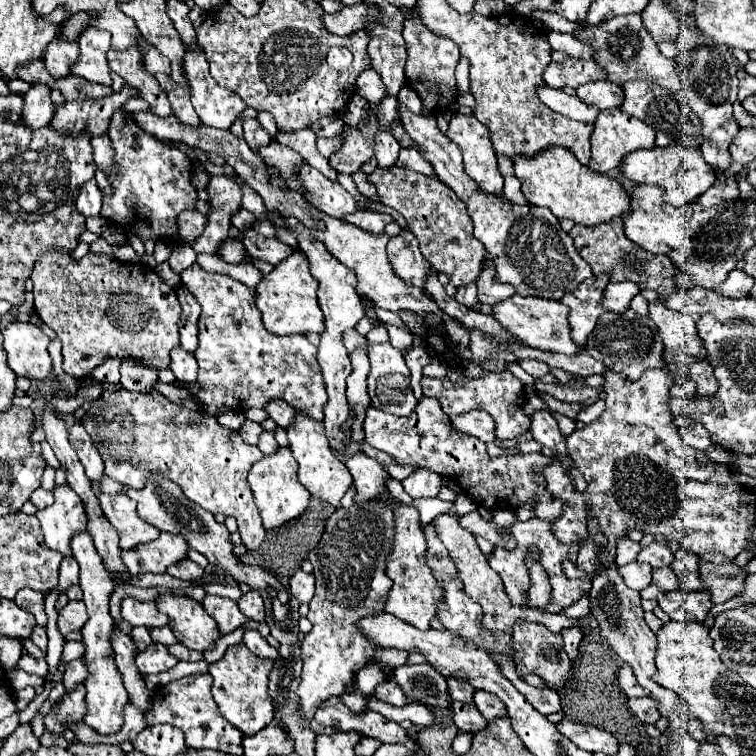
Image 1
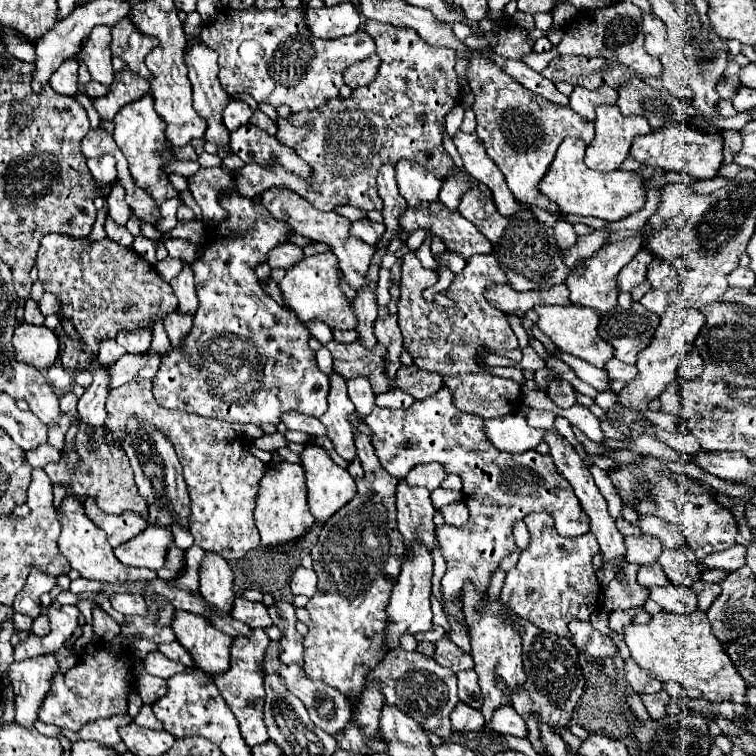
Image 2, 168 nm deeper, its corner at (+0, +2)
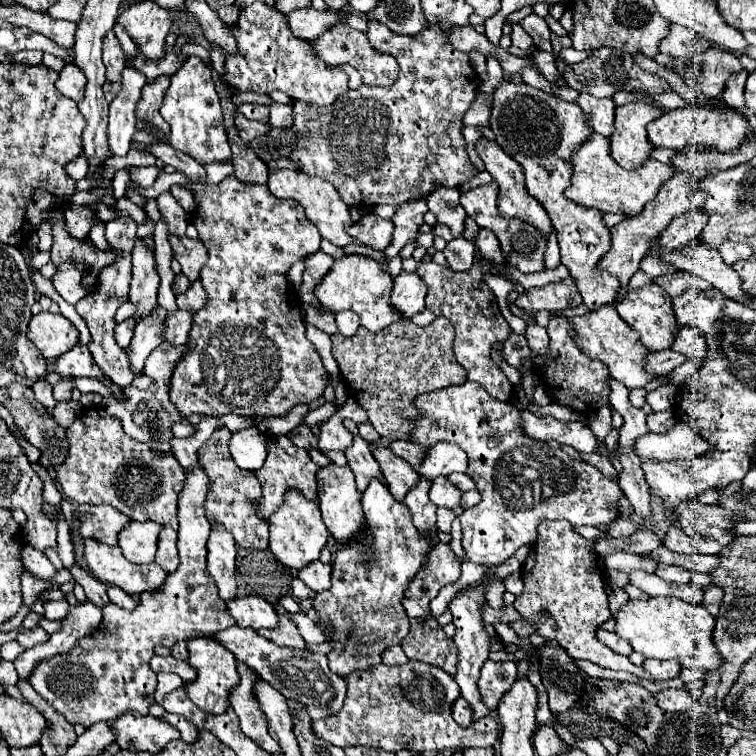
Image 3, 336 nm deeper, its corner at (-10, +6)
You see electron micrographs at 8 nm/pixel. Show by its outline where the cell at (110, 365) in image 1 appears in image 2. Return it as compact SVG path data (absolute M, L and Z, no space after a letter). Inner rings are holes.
M101 341L97 361L99 361L99 365L109 365L111 367L123 355L125 355L125 349L121 349L121 345L117 341Z

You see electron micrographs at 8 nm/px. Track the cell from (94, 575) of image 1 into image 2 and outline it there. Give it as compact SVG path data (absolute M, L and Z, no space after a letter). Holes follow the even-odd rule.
M125 713L125 715L117 715L117 717L111 717L111 719L97 719L97 721L89 721L81 731L79 731L79 737L85 739L85 741L97 741L101 745L107 745L107 747L113 747L121 741L119 737L119 727L131 723L131 717Z

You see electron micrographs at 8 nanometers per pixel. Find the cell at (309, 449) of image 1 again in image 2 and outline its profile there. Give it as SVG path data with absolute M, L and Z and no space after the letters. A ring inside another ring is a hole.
M315 441L305 443L305 449L299 453L299 457L301 457L301 465L305 469L305 481L307 481L307 489L309 489L309 509L317 521L327 521L335 511L339 511L345 503L349 503L355 497L355 493L357 493L355 479L349 475L347 469L335 465L333 459L329 457L329 453Z

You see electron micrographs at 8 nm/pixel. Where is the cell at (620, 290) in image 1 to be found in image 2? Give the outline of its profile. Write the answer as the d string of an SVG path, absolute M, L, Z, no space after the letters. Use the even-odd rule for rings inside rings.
M639 251L617 275L617 287L619 293L631 293L633 287L637 287L639 283L647 281L645 277L645 269L649 265L649 261L653 259L651 251Z

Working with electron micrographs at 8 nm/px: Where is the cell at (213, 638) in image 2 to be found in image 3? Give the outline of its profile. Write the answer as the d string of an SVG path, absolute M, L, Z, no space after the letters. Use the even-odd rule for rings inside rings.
M199 637L199 639L187 641L187 649L189 649L187 663L191 663L191 667L197 671L197 679L191 683L191 687L187 685L187 697L205 713L211 713L211 715L225 713L231 707L229 693L239 683L237 661L235 661L233 653L209 637Z

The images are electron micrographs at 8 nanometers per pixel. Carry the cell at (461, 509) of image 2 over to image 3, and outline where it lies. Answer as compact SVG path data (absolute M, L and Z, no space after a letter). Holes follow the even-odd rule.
M437 477L433 483L431 483L431 489L429 489L429 499L437 505L437 507L449 507L449 509L455 509L459 507L459 501L461 501L461 491L451 485L449 481L445 481L445 477Z

